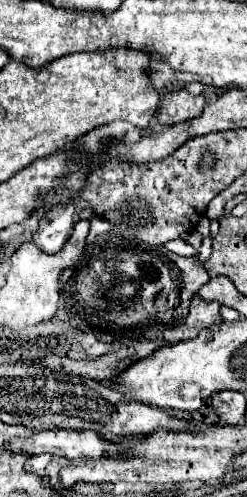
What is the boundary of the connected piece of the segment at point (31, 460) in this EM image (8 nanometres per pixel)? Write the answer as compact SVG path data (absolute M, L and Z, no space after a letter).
M36 455L36 457L28 457L24 469L26 471L32 471L32 473L38 473L38 475L44 475L44 469L46 465L50 463L50 455Z

